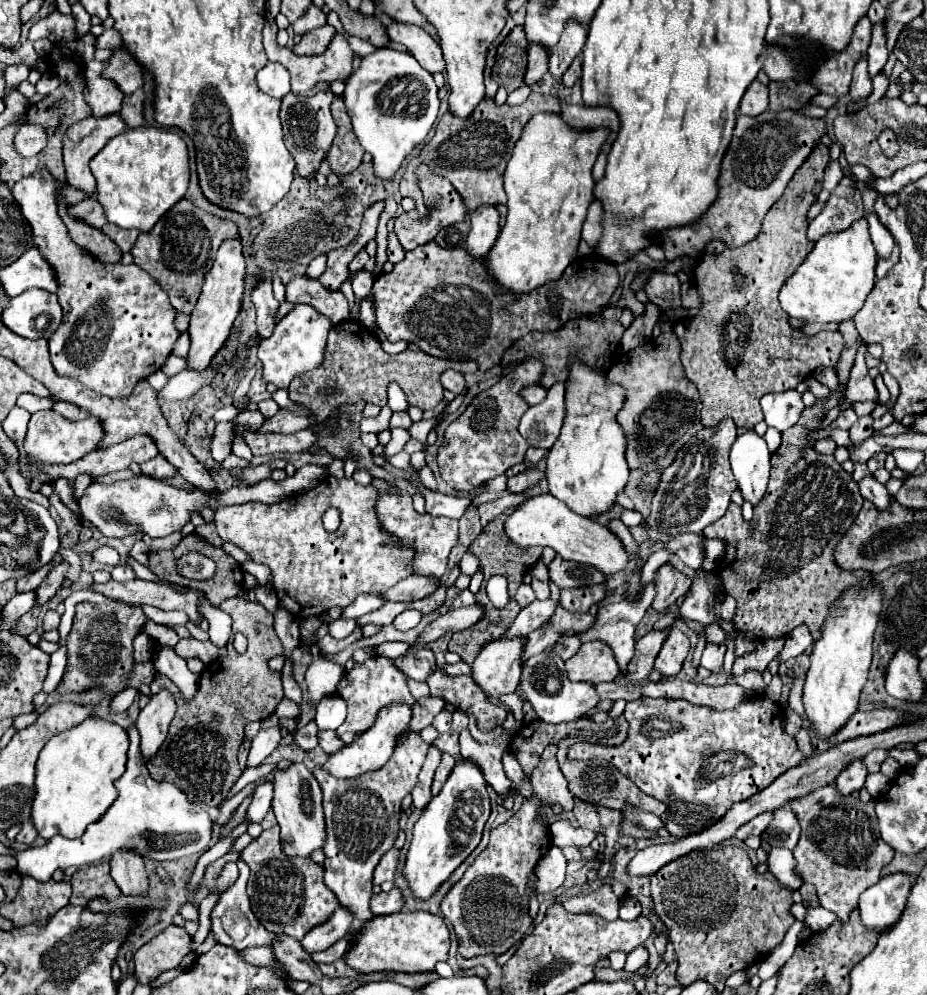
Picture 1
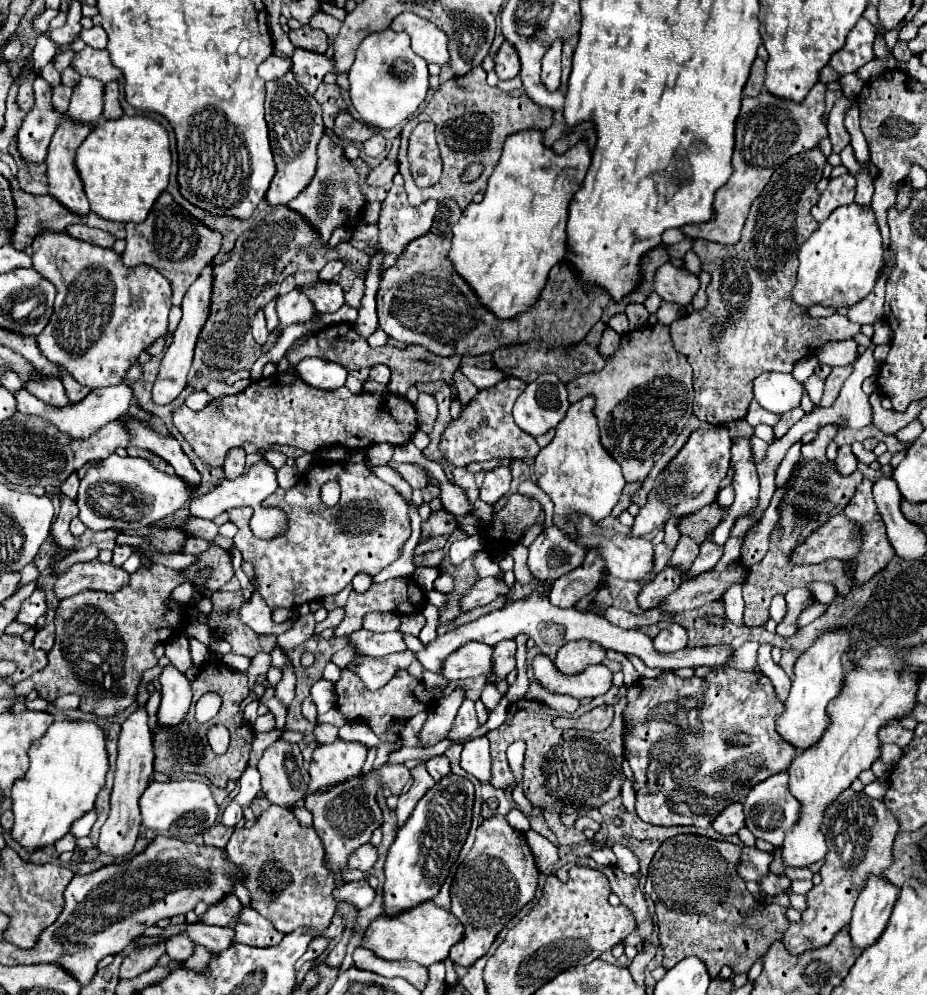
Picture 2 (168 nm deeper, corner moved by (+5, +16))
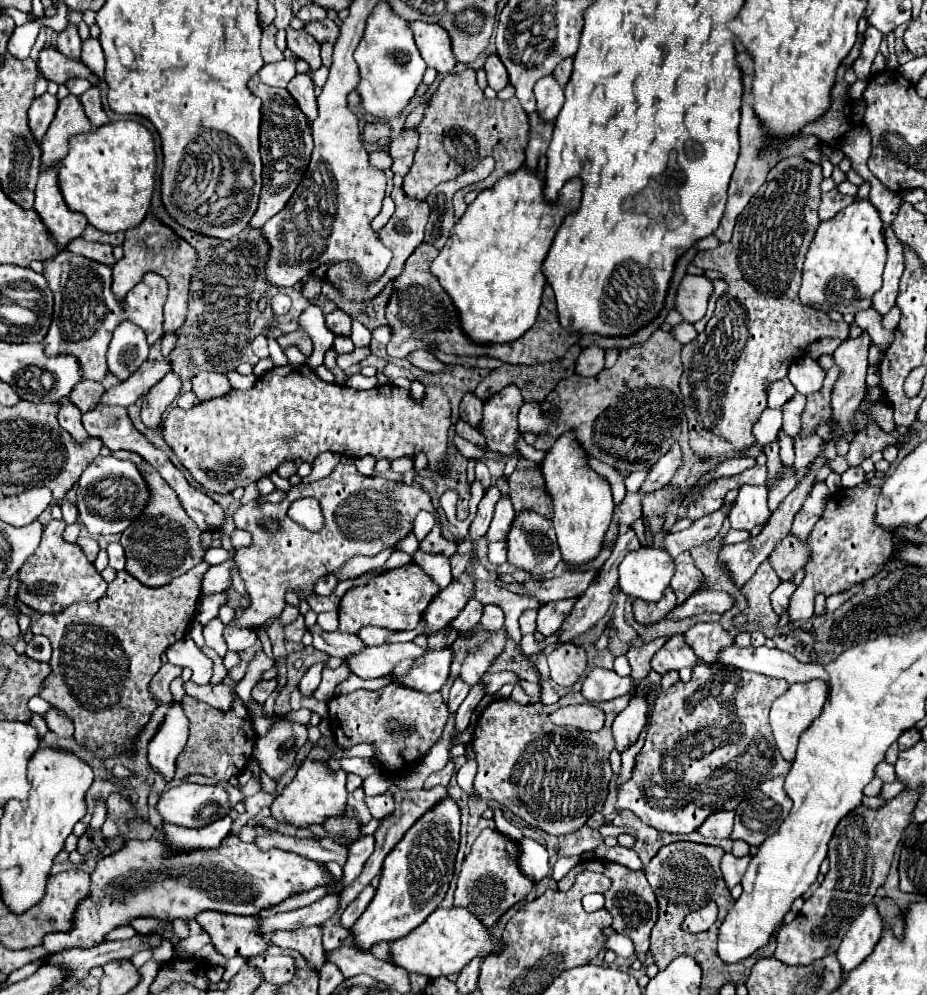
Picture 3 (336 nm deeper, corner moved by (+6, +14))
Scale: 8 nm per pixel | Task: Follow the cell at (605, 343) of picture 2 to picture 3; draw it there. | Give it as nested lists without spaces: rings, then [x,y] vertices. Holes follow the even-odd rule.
[[[596,346],[584,350],[576,360],[576,374],[578,376],[594,376],[604,368],[604,352]]]

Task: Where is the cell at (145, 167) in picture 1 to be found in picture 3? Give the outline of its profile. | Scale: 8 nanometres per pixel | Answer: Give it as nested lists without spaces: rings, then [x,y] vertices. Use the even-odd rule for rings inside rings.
[[[118,120],[70,138],[68,156],[58,170],[58,184],[66,206],[86,216],[102,232],[124,232],[138,226],[154,192],[156,154],[152,134],[134,120]]]

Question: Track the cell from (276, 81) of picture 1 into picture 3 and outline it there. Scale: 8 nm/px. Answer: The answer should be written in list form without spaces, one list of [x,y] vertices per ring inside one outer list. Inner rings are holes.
[[[282,60],[278,64],[266,64],[260,72],[260,80],[268,86],[286,88],[288,82],[296,76],[296,60]]]

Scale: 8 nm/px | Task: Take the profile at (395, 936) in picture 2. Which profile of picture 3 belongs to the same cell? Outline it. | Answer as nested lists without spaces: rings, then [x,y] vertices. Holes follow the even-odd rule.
[[[438,908],[408,938],[400,938],[400,942],[392,942],[390,948],[392,948],[392,958],[396,966],[404,968],[406,972],[438,978],[438,976],[460,974],[460,970],[472,958],[486,958],[490,954],[502,952],[504,942],[502,938],[492,936],[488,928],[466,908],[450,908],[450,910]]]

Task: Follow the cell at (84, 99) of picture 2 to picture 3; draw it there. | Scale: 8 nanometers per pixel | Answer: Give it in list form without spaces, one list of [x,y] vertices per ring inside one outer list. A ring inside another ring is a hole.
[[[68,94],[60,100],[60,108],[56,118],[52,120],[48,132],[42,138],[42,170],[58,166],[68,152],[68,140],[76,134],[90,132],[90,122],[84,118],[84,110],[80,110],[78,96]]]

